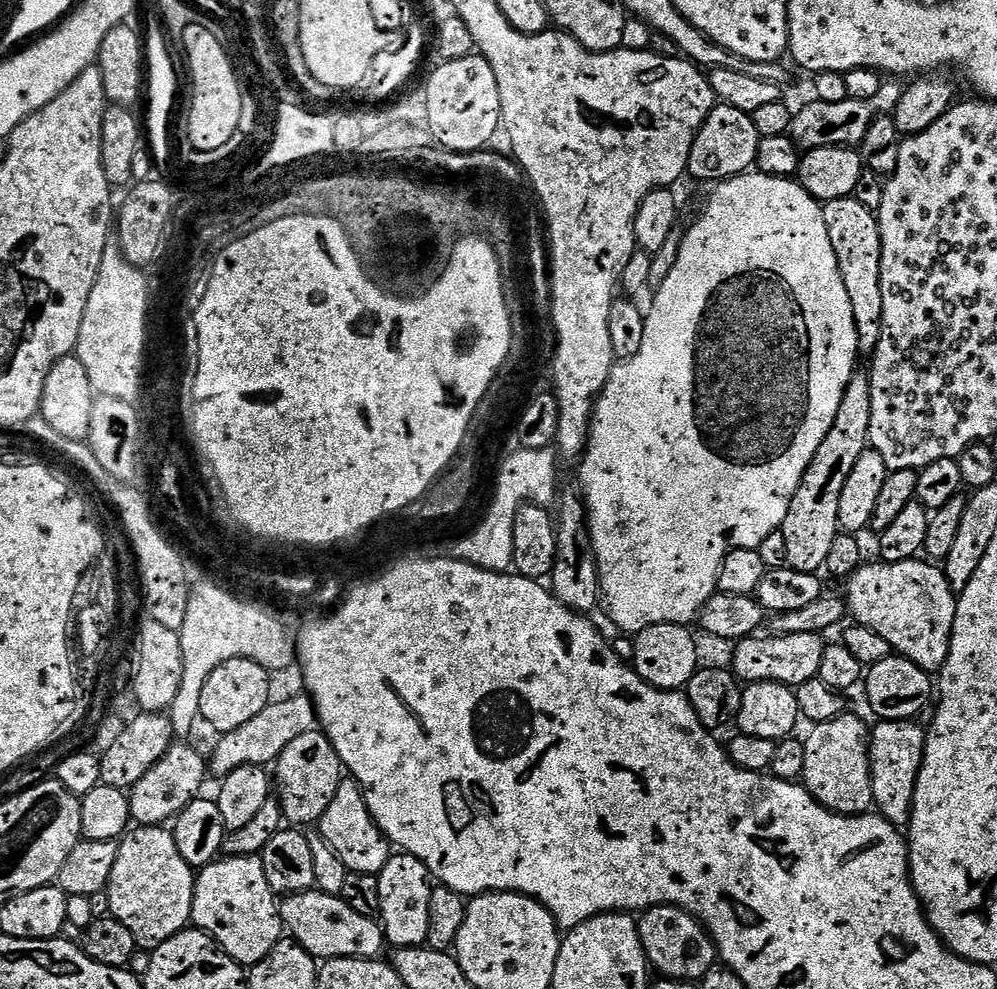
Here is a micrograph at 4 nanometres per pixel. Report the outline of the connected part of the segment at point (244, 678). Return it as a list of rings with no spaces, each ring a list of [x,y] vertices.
[[[246,657],[222,662],[207,678],[202,689],[199,719],[204,724],[208,723],[216,734],[238,730],[238,726],[246,726],[246,722],[250,722],[250,718],[258,718],[258,714],[262,714],[262,710],[270,702],[273,693],[271,694],[272,684],[268,678],[268,670]]]

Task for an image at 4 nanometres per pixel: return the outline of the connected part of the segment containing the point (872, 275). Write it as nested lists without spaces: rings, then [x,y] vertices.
[[[852,196],[830,200],[823,205],[826,230],[834,246],[834,254],[840,263],[842,282],[850,302],[854,306],[856,329],[860,339],[860,351],[875,353],[882,338],[882,238],[877,213],[871,212]]]

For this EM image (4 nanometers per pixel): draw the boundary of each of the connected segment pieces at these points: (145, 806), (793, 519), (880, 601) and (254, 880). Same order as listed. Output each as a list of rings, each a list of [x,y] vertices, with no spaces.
[[[188,742],[173,743],[167,754],[130,789],[132,820],[137,825],[163,825],[179,816],[180,811],[191,800],[201,795],[200,787],[204,784],[204,772],[206,776],[206,760],[205,757],[204,760],[200,757],[198,749],[191,746]]]
[[[854,374],[850,378],[846,394],[842,394],[842,406],[838,406],[838,414],[834,414],[834,426],[830,426],[830,434],[822,438],[822,446],[818,446],[818,454],[814,454],[806,474],[802,474],[802,482],[790,502],[783,531],[787,567],[794,570],[819,573],[830,554],[830,546],[834,546],[834,538],[841,535],[838,501],[842,499],[842,490],[846,486],[846,478],[850,478],[850,470],[854,470],[858,458],[862,458],[870,446],[872,382],[867,375],[860,375]]]
[[[913,558],[893,564],[875,563],[861,564],[860,569],[846,581],[846,587],[848,587],[846,608],[851,619],[857,624],[874,630],[874,634],[879,634],[881,638],[886,638],[886,642],[890,642],[893,653],[905,656],[919,668],[925,668],[929,674],[939,673],[950,654],[958,599],[957,593],[952,591],[950,582],[944,576],[943,567],[924,558]]]
[[[224,856],[199,869],[192,903],[191,923],[199,931],[212,937],[215,945],[231,960],[241,966],[251,966],[262,962],[270,950],[282,938],[285,931],[284,923],[280,920],[280,905],[277,893],[273,892],[270,882],[266,882],[266,870],[259,856]]]

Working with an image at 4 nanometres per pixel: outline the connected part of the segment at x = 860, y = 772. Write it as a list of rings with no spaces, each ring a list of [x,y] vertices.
[[[845,714],[830,722],[822,722],[811,729],[809,736],[803,737],[806,750],[806,766],[802,783],[819,804],[829,808],[831,812],[839,812],[842,816],[858,816],[867,813],[873,807],[872,799],[872,758],[870,755],[870,724],[860,716]]]

